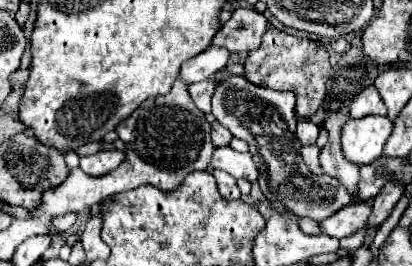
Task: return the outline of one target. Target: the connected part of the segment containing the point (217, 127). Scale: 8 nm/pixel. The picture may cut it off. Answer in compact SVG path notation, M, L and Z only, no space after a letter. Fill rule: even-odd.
M214 122L214 124L212 124L212 142L214 142L214 146L216 146L216 148L218 148L218 146L228 146L230 140L232 140L230 130L224 128L220 122Z

